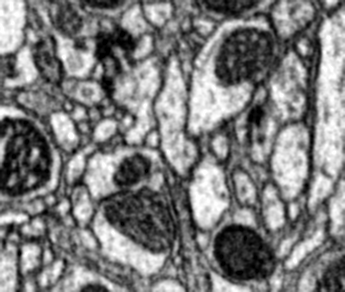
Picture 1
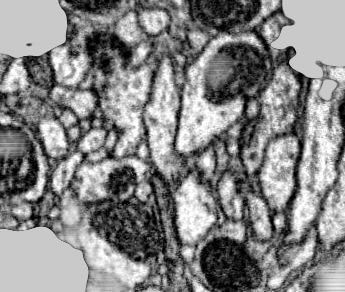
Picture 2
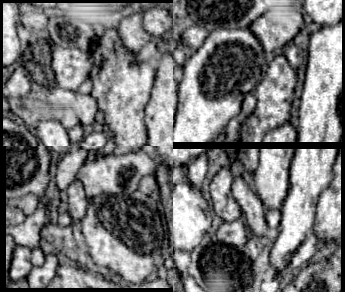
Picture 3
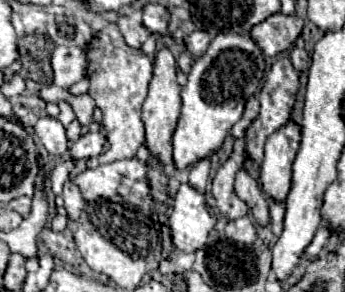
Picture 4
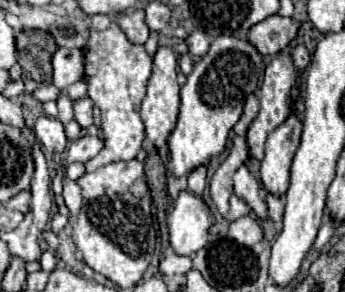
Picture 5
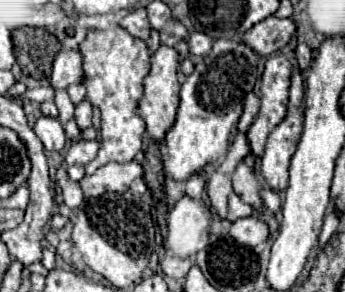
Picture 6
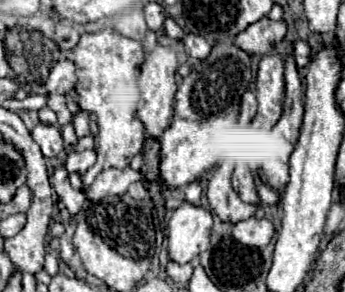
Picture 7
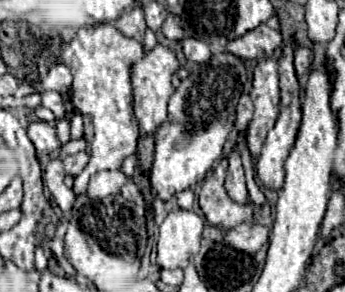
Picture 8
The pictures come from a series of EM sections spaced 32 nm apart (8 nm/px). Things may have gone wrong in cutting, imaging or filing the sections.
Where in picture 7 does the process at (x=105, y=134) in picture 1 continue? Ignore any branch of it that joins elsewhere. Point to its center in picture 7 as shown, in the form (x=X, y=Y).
(x=80, y=162)

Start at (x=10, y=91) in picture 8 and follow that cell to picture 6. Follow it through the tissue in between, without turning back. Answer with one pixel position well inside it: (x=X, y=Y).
(x=1, y=80)

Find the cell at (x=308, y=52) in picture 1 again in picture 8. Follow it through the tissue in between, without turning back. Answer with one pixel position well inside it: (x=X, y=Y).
(x=303, y=56)

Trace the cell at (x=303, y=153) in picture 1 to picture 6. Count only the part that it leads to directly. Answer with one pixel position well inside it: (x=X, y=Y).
(x=281, y=145)

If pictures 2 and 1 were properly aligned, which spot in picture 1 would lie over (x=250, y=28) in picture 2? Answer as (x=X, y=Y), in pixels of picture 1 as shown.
(x=256, y=14)

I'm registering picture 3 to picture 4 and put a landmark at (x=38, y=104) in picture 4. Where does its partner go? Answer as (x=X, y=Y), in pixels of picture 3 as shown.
(x=40, y=106)

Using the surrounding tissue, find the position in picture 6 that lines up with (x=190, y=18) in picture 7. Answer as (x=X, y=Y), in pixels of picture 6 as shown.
(x=195, y=16)

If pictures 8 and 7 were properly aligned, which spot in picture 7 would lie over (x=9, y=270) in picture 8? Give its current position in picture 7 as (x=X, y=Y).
(x=18, y=273)

